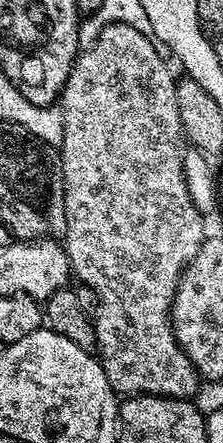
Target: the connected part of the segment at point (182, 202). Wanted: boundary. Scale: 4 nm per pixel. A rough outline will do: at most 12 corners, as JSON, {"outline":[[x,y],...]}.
{"outline":[[105,25],[59,106],[66,248],[118,395],[195,398],[205,216],[177,78]]}

